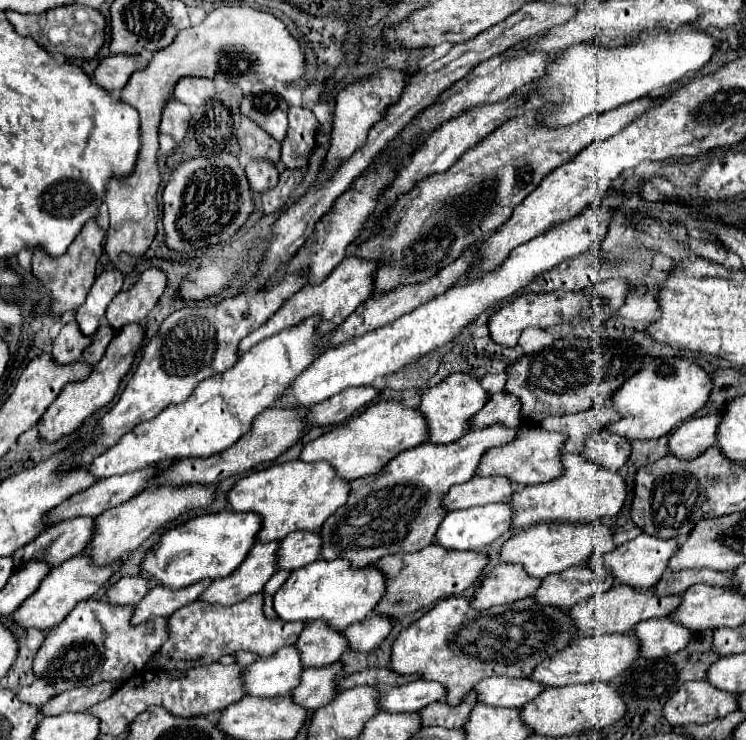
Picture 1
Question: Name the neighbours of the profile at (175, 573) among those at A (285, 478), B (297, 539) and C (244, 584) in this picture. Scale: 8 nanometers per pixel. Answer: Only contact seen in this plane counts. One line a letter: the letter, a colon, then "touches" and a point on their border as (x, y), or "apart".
A: touches (250, 511)
B: apart
C: touches (239, 564)

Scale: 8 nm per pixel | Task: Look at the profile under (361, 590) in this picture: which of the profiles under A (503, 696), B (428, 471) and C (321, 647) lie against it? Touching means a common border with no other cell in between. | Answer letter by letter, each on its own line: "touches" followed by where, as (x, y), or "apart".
A: apart
B: touches (348, 560)
C: touches (326, 622)

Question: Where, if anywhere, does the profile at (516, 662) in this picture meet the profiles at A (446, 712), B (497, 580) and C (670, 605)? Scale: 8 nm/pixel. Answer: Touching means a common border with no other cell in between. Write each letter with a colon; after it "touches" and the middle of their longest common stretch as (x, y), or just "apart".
A: touches (461, 702)
B: touches (497, 605)
C: touches (573, 621)

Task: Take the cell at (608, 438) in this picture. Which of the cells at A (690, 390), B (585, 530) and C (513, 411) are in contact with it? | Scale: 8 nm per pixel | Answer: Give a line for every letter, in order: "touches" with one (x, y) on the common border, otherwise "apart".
A: touches (617, 433)
B: apart
C: apart

